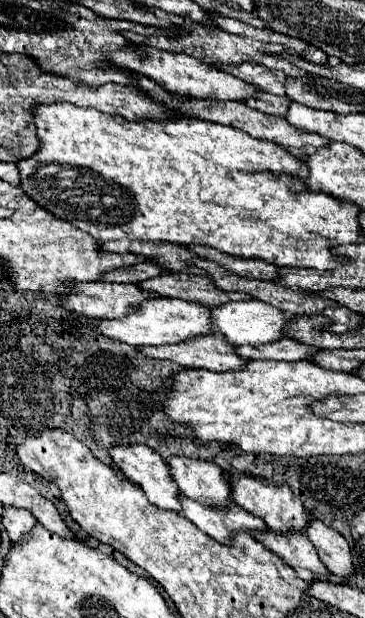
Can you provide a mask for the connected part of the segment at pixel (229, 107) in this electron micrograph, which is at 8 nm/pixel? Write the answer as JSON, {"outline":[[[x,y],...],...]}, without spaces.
{"outline":[[[138,77],[138,87],[144,89],[146,93],[150,93],[154,99],[176,107],[180,113],[196,117],[196,119],[206,119],[206,121],[214,121],[220,125],[232,125],[236,129],[246,131],[248,135],[256,137],[256,139],[266,139],[272,143],[278,143],[282,147],[306,147],[312,145],[316,149],[322,149],[324,145],[330,145],[332,141],[328,141],[328,137],[316,137],[316,133],[300,133],[300,129],[292,129],[292,125],[288,125],[288,121],[284,121],[284,117],[274,117],[274,115],[264,115],[256,109],[248,109],[248,105],[240,103],[240,101],[218,101],[218,99],[192,99],[192,97],[180,97],[174,93],[164,91],[160,85],[156,85],[154,81],[146,79],[146,77]]]}

